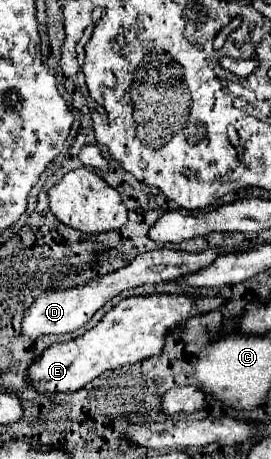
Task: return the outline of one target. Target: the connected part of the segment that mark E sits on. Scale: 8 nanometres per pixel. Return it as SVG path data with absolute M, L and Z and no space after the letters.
M135 296L113 306L91 330L69 342L51 344L43 356L37 356L27 368L27 382L39 394L77 392L105 370L135 364L139 360L161 354L165 332L185 322L193 314L209 312L221 306L223 298L191 298L191 296Z

